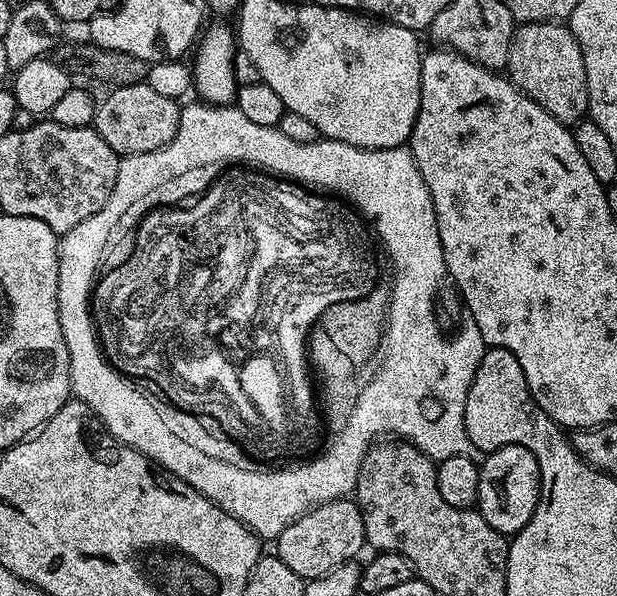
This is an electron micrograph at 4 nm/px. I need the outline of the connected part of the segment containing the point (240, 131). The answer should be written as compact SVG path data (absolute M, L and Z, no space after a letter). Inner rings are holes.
M195 102L196 104L184 104L180 110L180 121L178 122L178 130L174 134L174 138L166 146L162 146L153 152L146 154L130 154L129 156L120 157L120 165L118 166L118 178L114 182L114 190L110 194L110 198L106 202L106 206L102 206L102 210L98 210L98 214L90 214L90 218L86 218L86 222L78 222L78 226L74 226L74 230L63 233L59 237L58 243L58 322L62 322L62 338L66 342L66 350L70 354L70 378L72 379L72 396L83 402L93 417L102 425L108 435L115 438L119 444L130 446L134 450L138 450L145 458L152 461L153 465L159 466L165 472L170 472L178 477L182 482L186 482L190 486L194 486L194 490L201 492L206 498L210 498L222 510L226 510L226 514L230 514L234 518L238 518L238 522L242 522L251 532L263 538L265 541L275 541L277 536L282 534L282 530L286 530L286 526L290 526L290 522L294 522L304 512L309 512L312 508L316 508L319 504L325 504L331 500L342 500L351 497L356 490L358 482L358 470L362 466L362 458L368 453L370 445L377 438L392 437L401 440L407 440L413 444L418 450L422 450L425 454L432 457L433 460L439 462L450 458L451 456L465 456L471 460L479 461L482 451L475 439L466 434L464 429L464 407L466 406L466 394L470 390L470 382L474 378L474 374L478 370L478 362L482 362L482 354L486 347L482 334L478 330L476 323L468 318L465 324L457 330L453 336L447 336L440 329L440 320L436 317L436 295L440 292L440 287L446 281L446 273L444 270L444 255L442 254L442 238L438 238L438 222L434 214L434 202L430 198L430 190L426 186L426 182L422 178L422 174L418 170L418 166L414 162L411 151L407 147L398 148L355 148L346 142L338 142L321 138L314 142L293 142L287 134L282 134L279 126L271 128L270 126L257 126L255 122L249 122L242 114L242 110L238 110L234 106L217 106L214 104L205 104L203 102ZM204 160L252 160L252 163L264 164L265 167L276 168L277 171L287 172L288 175L298 176L298 184L307 186L310 182L316 181L318 184L331 185L332 188L340 189L346 192L348 196L352 196L353 200L359 201L359 208L365 218L370 221L371 227L374 229L376 236L379 237L381 245L386 246L386 256L391 261L391 271L394 275L390 280L391 299L388 302L387 319L386 319L386 342L388 338L388 357L384 356L380 360L380 369L376 372L372 384L365 383L360 390L364 393L364 399L360 400L359 407L351 418L348 428L345 428L344 434L336 440L335 445L331 447L331 451L321 451L319 454L313 455L311 458L305 459L303 462L292 462L287 466L266 466L264 471L260 472L260 476L256 476L256 472L240 472L240 468L228 468L228 464L216 464L213 454L202 454L202 450L197 450L195 446L190 446L190 442L186 442L186 438L178 438L178 434L174 434L174 430L170 430L168 419L150 403L150 398L146 398L146 394L142 394L131 380L124 375L123 372L113 368L108 362L108 357L104 355L104 349L100 347L100 337L96 334L96 325L92 318L91 302L92 290L88 287L88 283L92 278L92 269L96 267L99 259L101 248L104 246L105 237L108 237L109 229L116 224L116 216L120 216L120 212L124 212L124 208L128 208L128 204L132 204L132 200L136 200L136 196L144 196L144 192L148 192L148 188L156 188L156 184L160 184L160 180L168 180L168 176L176 176L176 172L180 172L180 168L192 168L192 164L204 164Z

